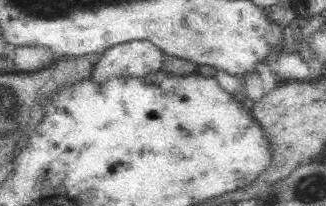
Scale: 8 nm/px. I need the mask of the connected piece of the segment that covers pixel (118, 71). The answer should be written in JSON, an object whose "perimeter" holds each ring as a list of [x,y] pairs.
{"perimeter":[[[148,40],[119,43],[102,53],[89,77],[101,84],[113,76],[147,76],[160,70],[164,58],[164,52]]]}

